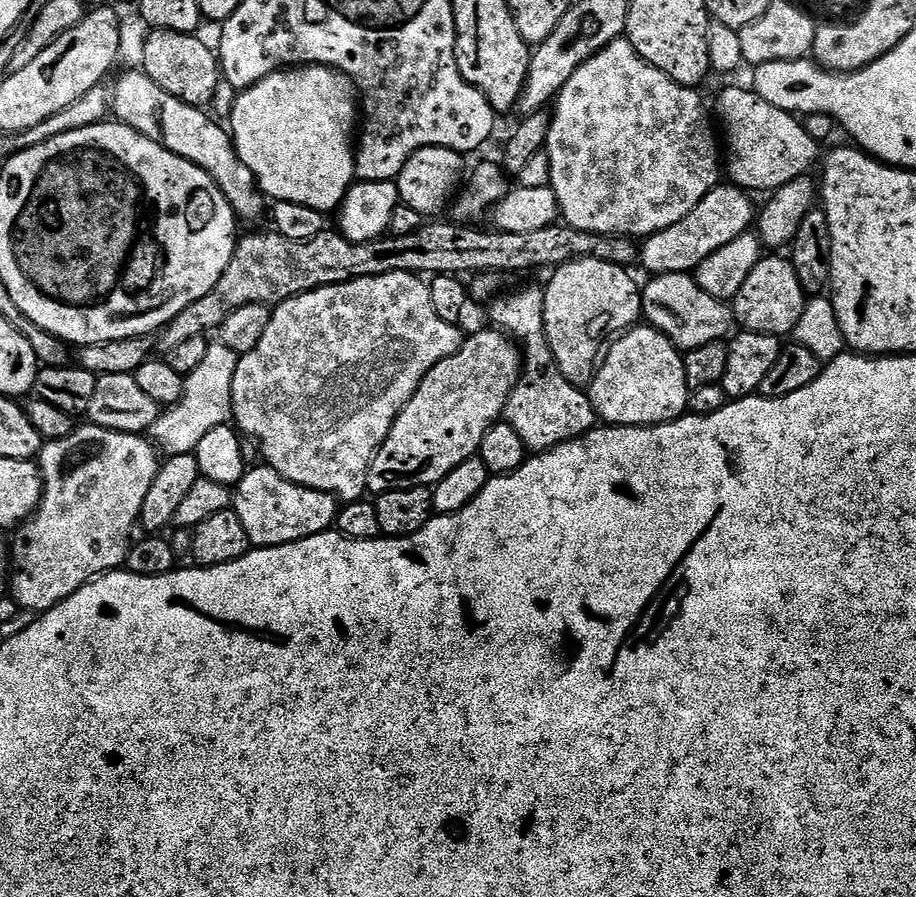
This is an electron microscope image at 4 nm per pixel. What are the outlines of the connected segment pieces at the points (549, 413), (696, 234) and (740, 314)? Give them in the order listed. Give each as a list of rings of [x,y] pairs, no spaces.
[[[526,286],[505,294],[489,303],[491,325],[519,343],[522,363],[520,378],[512,388],[503,417],[505,423],[518,431],[529,451],[539,454],[591,431],[597,425],[598,417],[587,393],[565,378],[550,350],[544,330],[543,289]]]
[[[717,186],[682,218],[682,222],[674,222],[674,226],[666,226],[666,230],[656,232],[643,241],[638,252],[638,260],[648,274],[664,276],[667,272],[695,273],[696,267],[714,250],[722,250],[726,242],[734,242],[744,232],[749,231],[754,224],[753,197],[743,188],[735,186]]]
[[[768,254],[760,259],[754,270],[750,270],[750,278],[746,278],[730,307],[735,323],[743,331],[788,338],[798,326],[798,318],[802,318],[805,303],[806,293],[802,282],[798,282],[791,259],[784,257],[783,260],[780,254]]]

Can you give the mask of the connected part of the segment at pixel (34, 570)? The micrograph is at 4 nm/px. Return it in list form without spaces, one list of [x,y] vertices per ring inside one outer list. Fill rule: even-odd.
[[[84,422],[81,428],[80,425],[73,427],[72,433],[66,438],[47,441],[38,453],[40,481],[44,483],[40,505],[33,515],[15,529],[16,537],[12,540],[11,599],[21,609],[29,608],[36,612],[32,614],[43,614],[70,598],[82,585],[89,584],[106,572],[119,569],[130,547],[128,532],[124,528],[137,523],[146,490],[150,490],[161,463],[158,449],[147,435],[106,430],[91,422]],[[84,536],[96,536],[100,544],[108,540],[113,552],[108,552],[105,556],[91,556],[84,549]]]

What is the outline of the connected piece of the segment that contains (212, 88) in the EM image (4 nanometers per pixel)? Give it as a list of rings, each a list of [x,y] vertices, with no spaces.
[[[158,28],[149,33],[144,40],[144,75],[149,76],[158,86],[162,86],[166,94],[195,108],[207,109],[208,103],[215,98],[216,91],[222,88],[222,73],[217,53],[213,49],[211,52],[207,42],[199,40],[199,35],[191,32]]]

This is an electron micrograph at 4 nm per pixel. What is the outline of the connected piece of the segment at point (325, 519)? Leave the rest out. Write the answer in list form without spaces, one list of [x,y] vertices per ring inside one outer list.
[[[267,466],[249,467],[234,488],[234,510],[242,518],[249,545],[277,548],[293,544],[319,532],[329,531],[336,523],[338,501],[329,492],[303,488]]]

